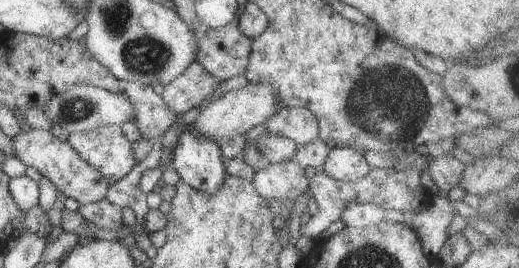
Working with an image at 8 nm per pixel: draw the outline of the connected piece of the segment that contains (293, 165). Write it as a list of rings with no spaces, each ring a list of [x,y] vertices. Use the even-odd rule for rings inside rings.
[[[291,160],[280,161],[254,173],[252,184],[257,193],[265,199],[293,200],[308,191],[309,179],[305,177],[304,167]]]

